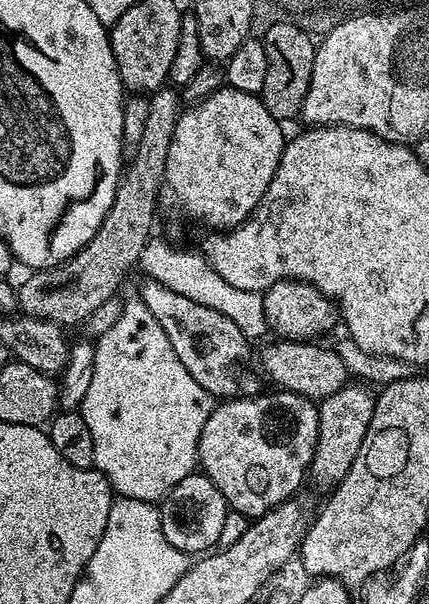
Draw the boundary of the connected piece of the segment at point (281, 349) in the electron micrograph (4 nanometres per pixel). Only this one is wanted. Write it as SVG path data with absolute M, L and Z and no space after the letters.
M277 338L274 341L274 344L267 345L261 352L261 368L278 384L278 389L320 402L335 394L335 390L344 384L350 383L349 368L332 347L324 348L321 342L307 340Z

